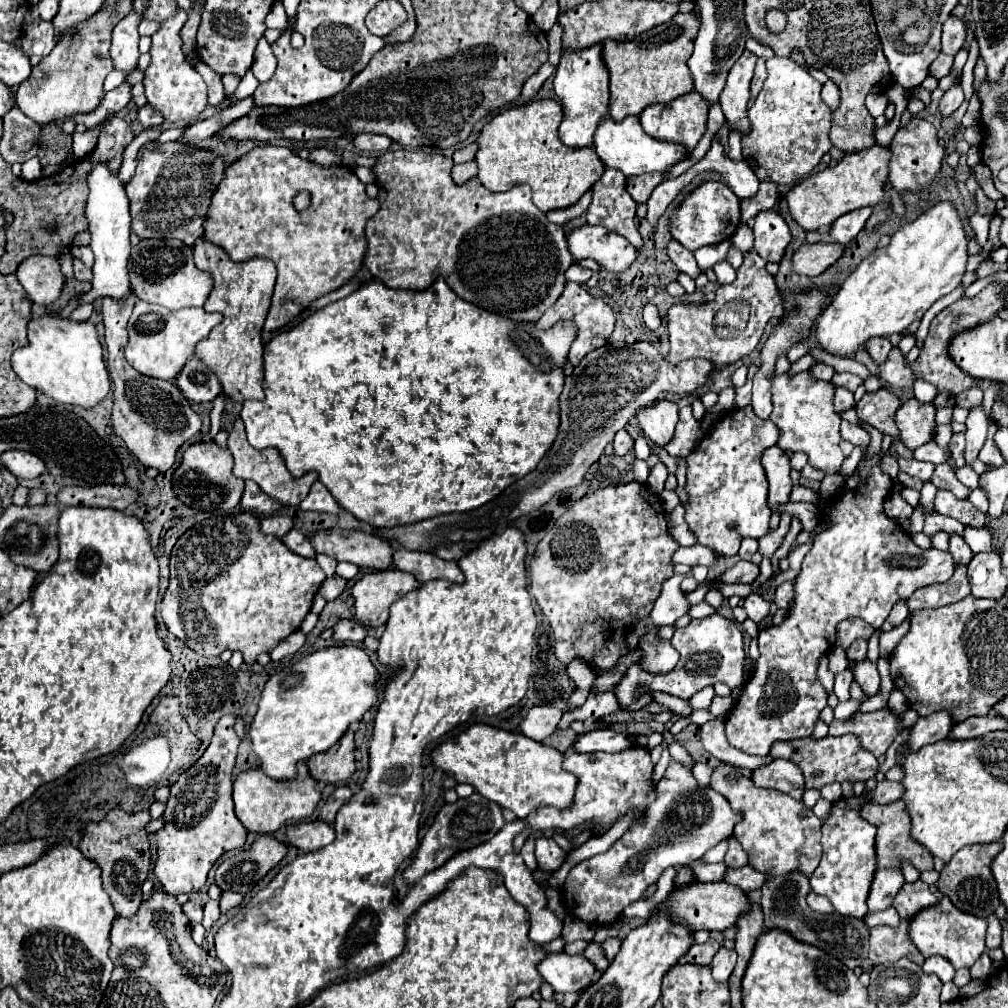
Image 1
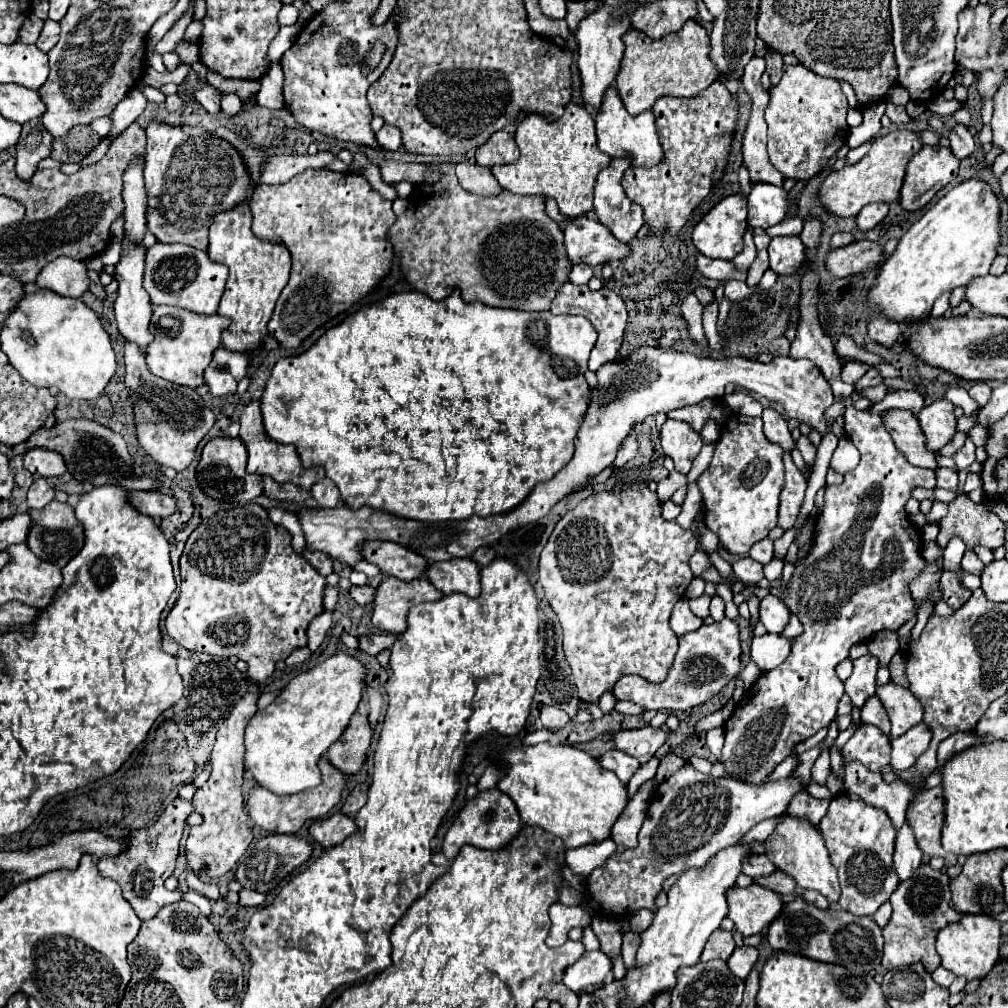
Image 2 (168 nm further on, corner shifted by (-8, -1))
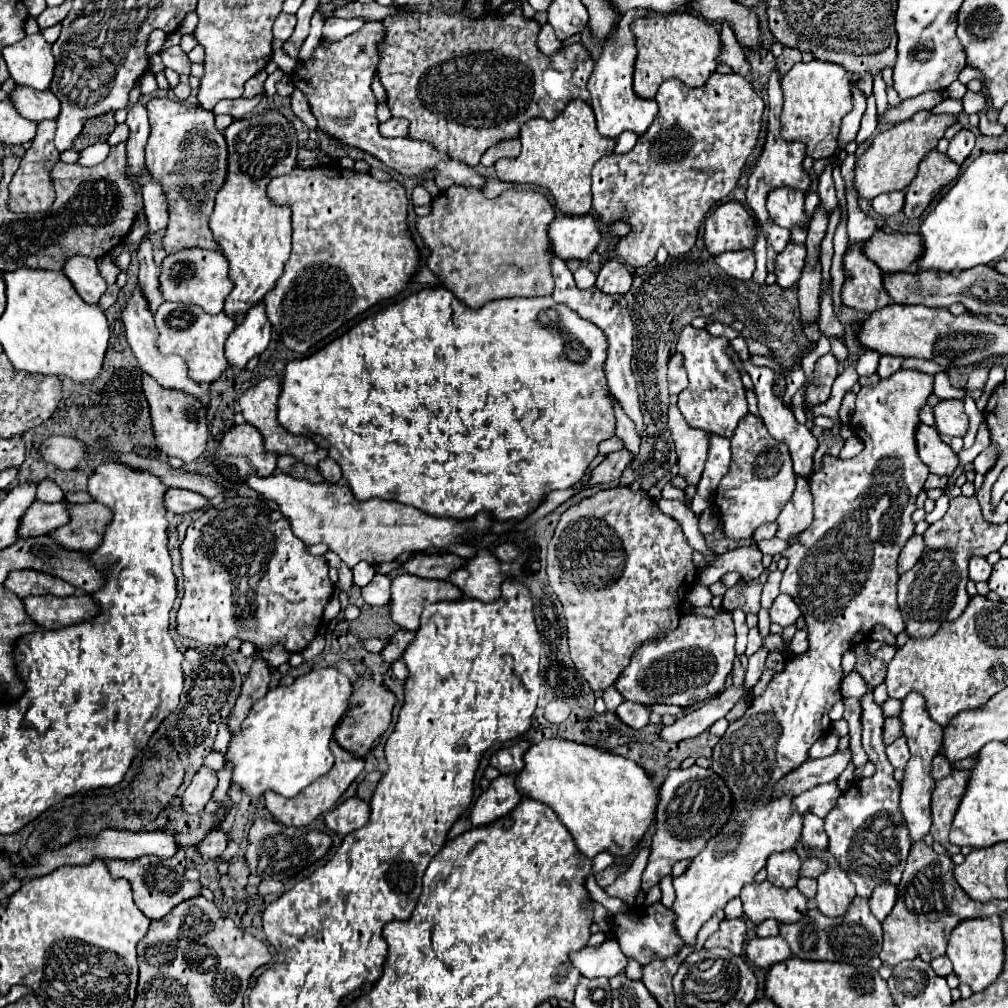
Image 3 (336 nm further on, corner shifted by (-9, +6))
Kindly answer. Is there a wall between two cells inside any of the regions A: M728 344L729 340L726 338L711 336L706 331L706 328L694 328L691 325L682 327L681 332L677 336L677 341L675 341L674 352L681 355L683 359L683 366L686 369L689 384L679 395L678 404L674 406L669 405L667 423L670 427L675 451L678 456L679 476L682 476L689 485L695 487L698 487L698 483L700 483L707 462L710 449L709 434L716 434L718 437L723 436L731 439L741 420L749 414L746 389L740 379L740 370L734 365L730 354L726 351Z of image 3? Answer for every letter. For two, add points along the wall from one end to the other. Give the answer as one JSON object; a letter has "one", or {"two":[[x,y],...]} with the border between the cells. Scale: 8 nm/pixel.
{"A":{"two":[[677,405],[679,412],[689,425],[699,428],[708,434]]}}

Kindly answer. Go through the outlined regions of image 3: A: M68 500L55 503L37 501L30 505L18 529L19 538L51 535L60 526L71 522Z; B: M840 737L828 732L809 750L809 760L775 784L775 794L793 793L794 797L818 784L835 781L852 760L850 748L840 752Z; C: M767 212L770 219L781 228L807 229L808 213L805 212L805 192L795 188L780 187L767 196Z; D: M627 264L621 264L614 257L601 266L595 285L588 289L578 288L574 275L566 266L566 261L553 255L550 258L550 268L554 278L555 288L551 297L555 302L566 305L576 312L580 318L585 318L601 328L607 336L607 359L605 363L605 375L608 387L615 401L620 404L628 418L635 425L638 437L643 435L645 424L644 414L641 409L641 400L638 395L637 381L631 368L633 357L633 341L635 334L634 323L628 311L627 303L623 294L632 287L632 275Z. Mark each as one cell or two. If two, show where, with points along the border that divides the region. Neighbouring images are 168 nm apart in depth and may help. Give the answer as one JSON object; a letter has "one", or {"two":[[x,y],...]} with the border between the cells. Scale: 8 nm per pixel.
{"A":"one","B":{"two":[[837,750],[830,755],[809,759]]},"C":"one","D":{"two":[[595,286],[607,293],[620,293],[622,295]]}}

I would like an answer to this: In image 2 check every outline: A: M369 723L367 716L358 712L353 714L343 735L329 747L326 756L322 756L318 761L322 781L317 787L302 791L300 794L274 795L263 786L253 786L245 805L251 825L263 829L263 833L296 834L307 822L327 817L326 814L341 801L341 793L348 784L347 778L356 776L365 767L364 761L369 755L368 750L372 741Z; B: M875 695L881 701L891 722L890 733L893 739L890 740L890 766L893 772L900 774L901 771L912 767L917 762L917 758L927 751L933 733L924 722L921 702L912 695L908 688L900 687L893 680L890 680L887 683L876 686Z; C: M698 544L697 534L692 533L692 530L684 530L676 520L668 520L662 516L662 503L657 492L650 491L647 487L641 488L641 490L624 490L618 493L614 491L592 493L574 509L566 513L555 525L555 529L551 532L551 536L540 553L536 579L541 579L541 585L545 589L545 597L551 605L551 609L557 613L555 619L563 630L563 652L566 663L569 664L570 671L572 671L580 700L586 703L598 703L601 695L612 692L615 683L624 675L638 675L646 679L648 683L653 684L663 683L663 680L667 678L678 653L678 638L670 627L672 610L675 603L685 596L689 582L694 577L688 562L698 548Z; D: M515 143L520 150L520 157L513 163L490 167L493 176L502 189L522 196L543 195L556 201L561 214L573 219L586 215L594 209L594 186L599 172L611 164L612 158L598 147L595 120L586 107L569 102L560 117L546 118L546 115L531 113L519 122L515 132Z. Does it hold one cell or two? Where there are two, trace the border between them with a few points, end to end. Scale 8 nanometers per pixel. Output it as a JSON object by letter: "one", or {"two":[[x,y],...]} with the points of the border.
{"A":{"two":[[326,756],[326,759],[347,777]]},"B":{"two":[[923,722],[914,724],[906,732],[893,738]]},"C":"one","D":"one"}

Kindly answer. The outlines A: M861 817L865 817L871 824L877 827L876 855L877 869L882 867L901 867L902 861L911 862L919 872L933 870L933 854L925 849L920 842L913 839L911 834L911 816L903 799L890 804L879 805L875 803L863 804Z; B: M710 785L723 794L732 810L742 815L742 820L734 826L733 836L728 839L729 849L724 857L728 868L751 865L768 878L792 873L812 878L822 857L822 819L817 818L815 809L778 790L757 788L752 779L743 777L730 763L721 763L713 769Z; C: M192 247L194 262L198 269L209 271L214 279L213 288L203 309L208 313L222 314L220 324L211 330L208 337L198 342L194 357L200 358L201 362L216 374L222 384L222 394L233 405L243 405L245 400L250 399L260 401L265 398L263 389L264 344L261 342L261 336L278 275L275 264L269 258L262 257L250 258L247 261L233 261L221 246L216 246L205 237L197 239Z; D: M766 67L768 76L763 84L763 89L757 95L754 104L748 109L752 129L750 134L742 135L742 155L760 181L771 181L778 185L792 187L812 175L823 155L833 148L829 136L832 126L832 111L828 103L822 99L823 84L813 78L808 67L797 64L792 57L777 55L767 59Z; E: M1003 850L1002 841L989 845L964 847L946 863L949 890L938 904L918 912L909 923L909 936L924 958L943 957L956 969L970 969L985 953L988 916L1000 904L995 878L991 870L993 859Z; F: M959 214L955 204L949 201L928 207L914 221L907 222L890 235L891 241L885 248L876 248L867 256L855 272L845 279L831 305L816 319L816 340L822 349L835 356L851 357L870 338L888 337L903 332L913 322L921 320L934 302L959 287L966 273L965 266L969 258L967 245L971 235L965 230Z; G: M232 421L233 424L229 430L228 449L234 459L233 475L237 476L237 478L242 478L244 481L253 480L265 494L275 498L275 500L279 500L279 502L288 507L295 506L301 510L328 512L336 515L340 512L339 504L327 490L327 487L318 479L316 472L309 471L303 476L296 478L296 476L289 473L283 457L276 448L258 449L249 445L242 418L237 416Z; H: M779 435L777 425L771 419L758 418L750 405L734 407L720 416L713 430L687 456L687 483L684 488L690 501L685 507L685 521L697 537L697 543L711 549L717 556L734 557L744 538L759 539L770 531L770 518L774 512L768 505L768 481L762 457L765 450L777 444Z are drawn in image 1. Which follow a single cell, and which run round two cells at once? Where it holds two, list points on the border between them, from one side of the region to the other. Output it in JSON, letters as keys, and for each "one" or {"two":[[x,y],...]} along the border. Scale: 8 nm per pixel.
{"A":"one","B":{"two":[[733,835],[744,849],[748,864]]},"C":"one","D":"one","E":{"two":[[946,897],[958,909],[987,919]]},"F":"one","G":{"two":[[317,478],[310,485],[309,491],[298,506]]},"H":"one"}

